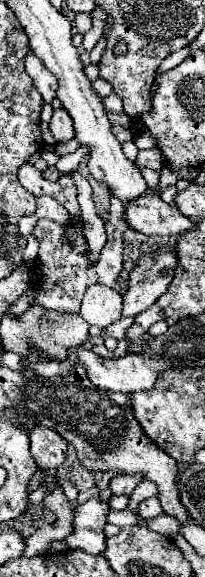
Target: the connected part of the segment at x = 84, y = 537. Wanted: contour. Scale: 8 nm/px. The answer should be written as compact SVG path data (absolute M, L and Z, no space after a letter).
M88 500L74 510L74 530L64 538L64 544L72 550L84 550L90 554L104 554L106 536L104 524L108 514L108 504L100 500Z

